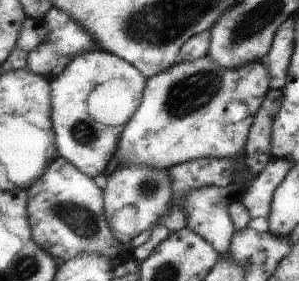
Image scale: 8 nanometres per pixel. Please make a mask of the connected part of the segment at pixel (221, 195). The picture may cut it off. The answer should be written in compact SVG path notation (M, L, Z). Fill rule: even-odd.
M233 181L222 187L208 186L187 191L181 206L181 209L185 211L186 226L213 244L221 255L227 254L231 250L232 236L235 234L229 206L239 203L246 190L247 186Z

